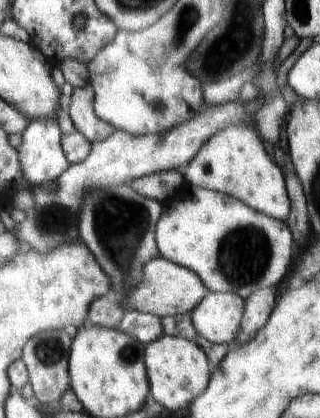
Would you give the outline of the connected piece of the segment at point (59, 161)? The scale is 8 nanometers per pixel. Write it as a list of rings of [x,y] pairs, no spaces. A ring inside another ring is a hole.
[[[36,119],[23,135],[19,150],[26,181],[31,187],[58,182],[72,167],[62,143],[60,123],[56,119]]]

